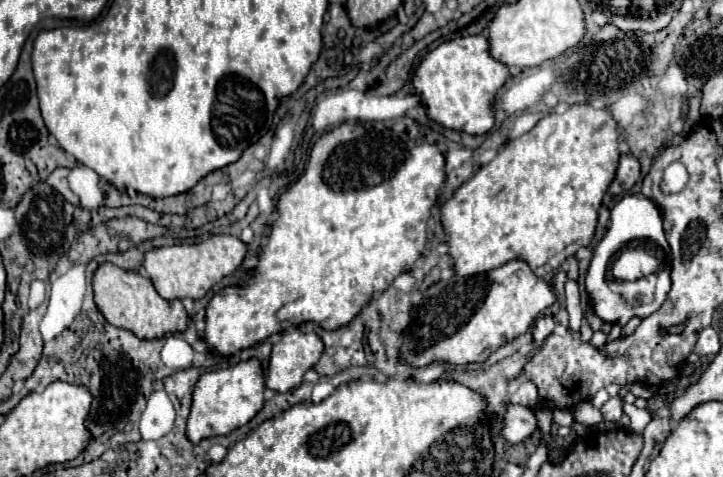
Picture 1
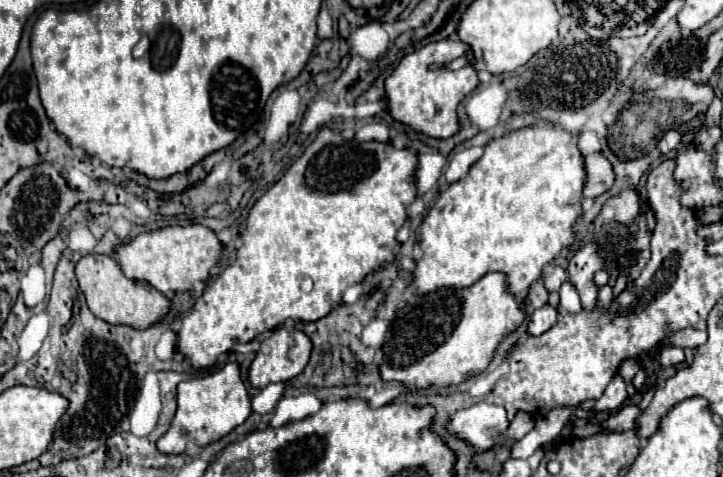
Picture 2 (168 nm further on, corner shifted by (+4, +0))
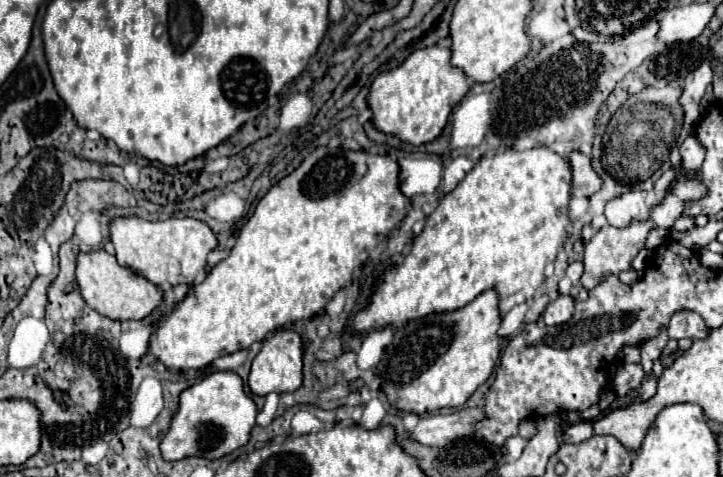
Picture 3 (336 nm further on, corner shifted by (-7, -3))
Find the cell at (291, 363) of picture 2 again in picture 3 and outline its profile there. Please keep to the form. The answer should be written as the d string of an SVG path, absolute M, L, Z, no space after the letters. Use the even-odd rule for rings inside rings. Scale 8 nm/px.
M279 330L271 338L263 340L261 352L255 356L249 372L249 390L259 396L269 392L295 392L303 382L303 362L301 362L301 336L293 330Z

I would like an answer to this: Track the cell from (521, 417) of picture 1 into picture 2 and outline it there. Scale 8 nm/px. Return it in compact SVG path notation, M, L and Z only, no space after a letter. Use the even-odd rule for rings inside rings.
M480 401L468 409L458 411L450 419L448 427L458 437L468 441L474 449L484 451L494 447L500 435L506 435L510 427L510 419L504 407L494 405L490 401Z

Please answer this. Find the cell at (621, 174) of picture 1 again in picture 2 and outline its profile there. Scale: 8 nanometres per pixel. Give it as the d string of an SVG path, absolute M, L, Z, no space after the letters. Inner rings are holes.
M586 155L586 187L584 197L598 197L606 193L616 181L612 163L602 155Z

